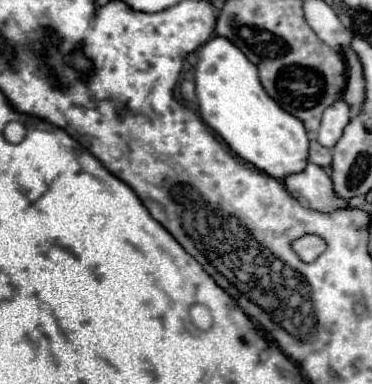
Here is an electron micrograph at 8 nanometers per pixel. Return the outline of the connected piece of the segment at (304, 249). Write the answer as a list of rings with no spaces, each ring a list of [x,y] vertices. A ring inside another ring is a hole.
[[[306,235],[306,237],[300,237],[298,241],[294,241],[292,249],[300,255],[302,261],[310,263],[326,251],[326,243],[324,243],[324,239],[316,237],[316,235]]]

